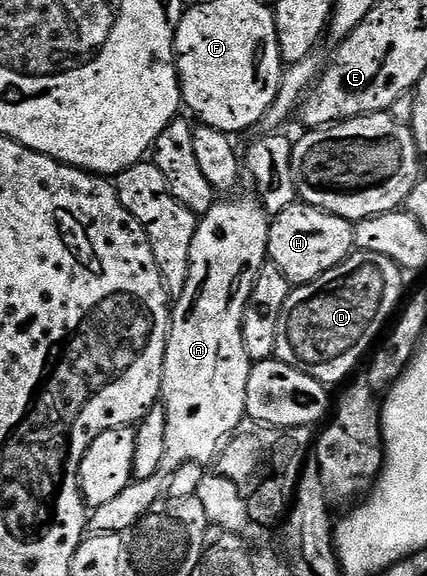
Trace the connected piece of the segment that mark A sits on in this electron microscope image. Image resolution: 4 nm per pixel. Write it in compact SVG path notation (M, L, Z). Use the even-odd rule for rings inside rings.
M228 197L225 201L218 201L213 205L213 207L207 211L205 215L197 222L196 232L194 233L194 245L190 245L190 269L188 270L188 276L186 277L186 289L182 289L182 293L175 300L174 306L170 311L170 326L168 328L168 344L166 345L166 357L164 358L164 380L162 381L162 402L164 404L164 408L166 409L166 457L162 457L162 465L160 466L160 471L164 473L171 473L173 471L177 471L179 467L182 465L186 465L187 463L198 463L201 465L211 464L212 460L216 458L217 455L220 454L222 448L227 444L228 440L233 438L237 434L238 428L236 426L239 425L240 422L245 422L246 419L246 381L250 381L250 369L253 365L253 360L248 358L248 354L246 353L246 345L242 341L242 317L246 313L246 301L250 301L250 293L254 289L254 285L256 284L256 278L259 277L260 271L264 268L264 264L268 259L268 225L270 222L269 216L266 214L263 207L260 206L259 202L255 198L249 197L249 199L232 199L236 197Z

